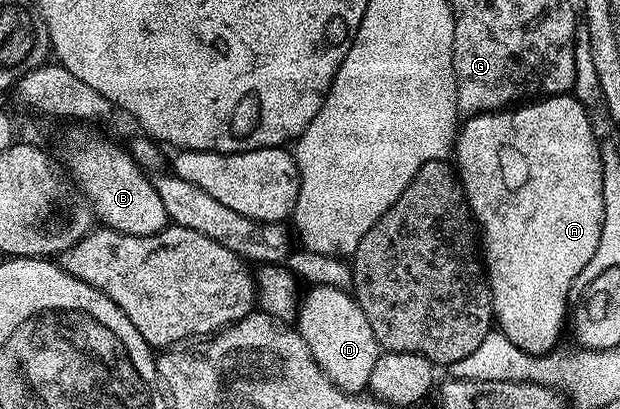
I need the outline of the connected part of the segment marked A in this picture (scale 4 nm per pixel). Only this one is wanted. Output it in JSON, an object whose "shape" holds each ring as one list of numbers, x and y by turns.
{"shape":[[560,93,556,97,541,97,517,104,515,107,502,109,494,113,473,113,468,121,459,126,454,142,454,168,459,176,460,184,464,187,464,196,468,199,468,208,478,226,482,238,482,260,486,266,488,286,492,292,492,311,499,332,506,334,510,343,514,343,524,353,533,355,548,355,553,352,560,332,565,332,566,318,570,313,568,296,572,293,572,285,578,282,582,267,590,263,594,251,598,251,598,239,602,239,602,159,600,158,601,142,596,141,596,133,592,130,592,121,588,118,589,110,584,102,575,95]]}

